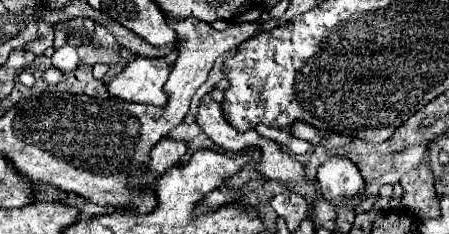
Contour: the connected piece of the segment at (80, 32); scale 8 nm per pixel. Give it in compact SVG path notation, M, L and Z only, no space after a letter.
M73 18L55 26L55 42L53 46L59 48L63 44L81 46L95 34L95 22L91 18Z

